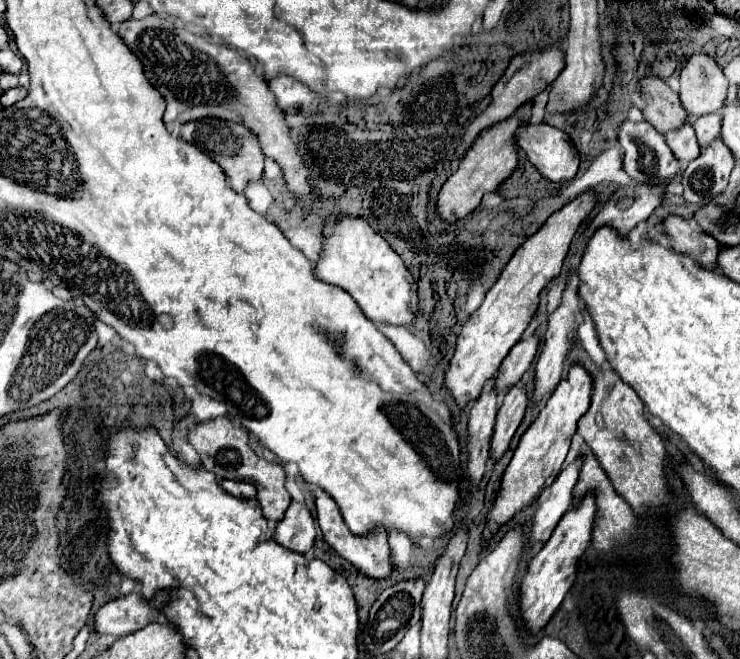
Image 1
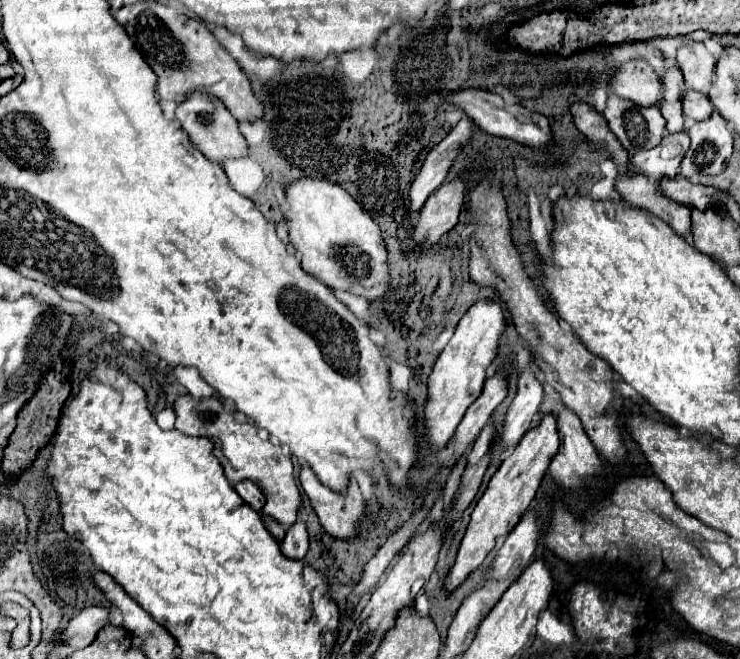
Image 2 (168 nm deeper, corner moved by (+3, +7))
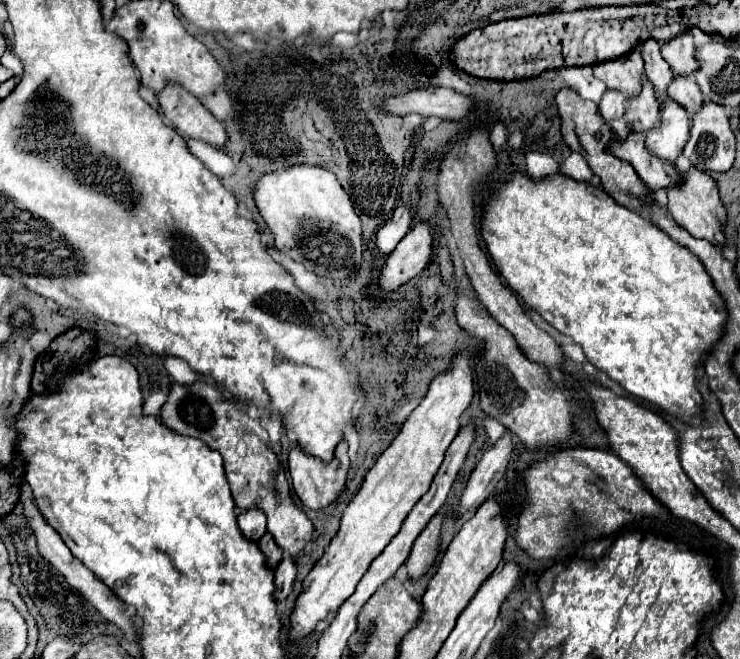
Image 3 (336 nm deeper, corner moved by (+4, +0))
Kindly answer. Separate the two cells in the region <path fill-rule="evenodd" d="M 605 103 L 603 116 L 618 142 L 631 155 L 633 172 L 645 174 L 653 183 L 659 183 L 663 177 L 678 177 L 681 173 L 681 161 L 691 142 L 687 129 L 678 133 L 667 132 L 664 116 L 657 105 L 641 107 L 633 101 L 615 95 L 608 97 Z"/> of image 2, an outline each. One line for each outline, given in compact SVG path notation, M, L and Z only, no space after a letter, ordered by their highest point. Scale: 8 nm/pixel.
M615 95L608 97L605 103L603 116L629 155L654 148L661 141L666 130L659 106L641 107Z
M687 129L678 133L666 131L654 148L644 148L631 156L633 172L645 174L653 183L659 183L663 177L678 177L690 142Z

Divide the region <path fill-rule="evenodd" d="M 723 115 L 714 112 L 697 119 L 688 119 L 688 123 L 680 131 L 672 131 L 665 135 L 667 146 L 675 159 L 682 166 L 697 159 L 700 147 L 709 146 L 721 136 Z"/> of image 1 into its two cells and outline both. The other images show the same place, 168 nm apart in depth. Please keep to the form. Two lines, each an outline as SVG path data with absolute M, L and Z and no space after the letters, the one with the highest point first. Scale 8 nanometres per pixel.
M714 112L693 120L692 128L699 147L709 146L721 136L723 115L721 112Z
M689 118L688 123L685 123L680 131L672 131L664 136L671 153L682 166L688 165L700 155L700 147L692 123L693 120Z

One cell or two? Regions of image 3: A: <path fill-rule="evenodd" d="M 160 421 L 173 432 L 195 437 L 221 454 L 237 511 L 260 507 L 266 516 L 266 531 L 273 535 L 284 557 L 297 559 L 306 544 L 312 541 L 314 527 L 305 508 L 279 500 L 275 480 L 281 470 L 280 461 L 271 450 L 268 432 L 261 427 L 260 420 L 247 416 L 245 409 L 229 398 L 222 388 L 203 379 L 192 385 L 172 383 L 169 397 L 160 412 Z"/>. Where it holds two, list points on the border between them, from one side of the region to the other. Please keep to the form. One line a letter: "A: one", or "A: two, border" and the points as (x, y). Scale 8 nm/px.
A: one

